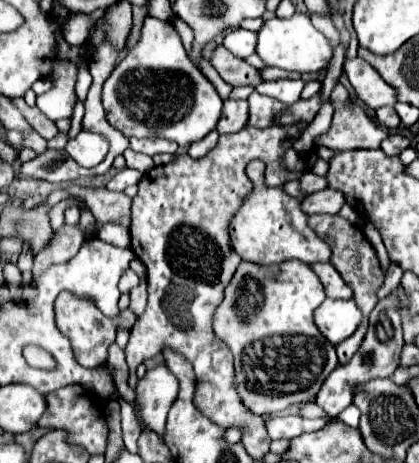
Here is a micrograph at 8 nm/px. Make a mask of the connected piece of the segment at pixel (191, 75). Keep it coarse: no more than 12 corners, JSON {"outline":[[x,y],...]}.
{"outline":[[147,16],[101,90],[127,138],[189,146],[223,100]]}

